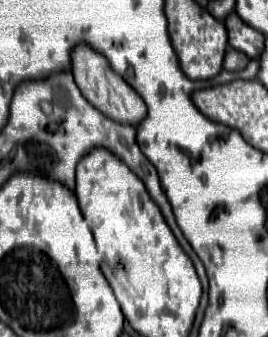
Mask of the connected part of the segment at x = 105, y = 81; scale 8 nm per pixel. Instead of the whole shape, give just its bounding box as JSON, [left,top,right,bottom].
[71,43,147,125]

